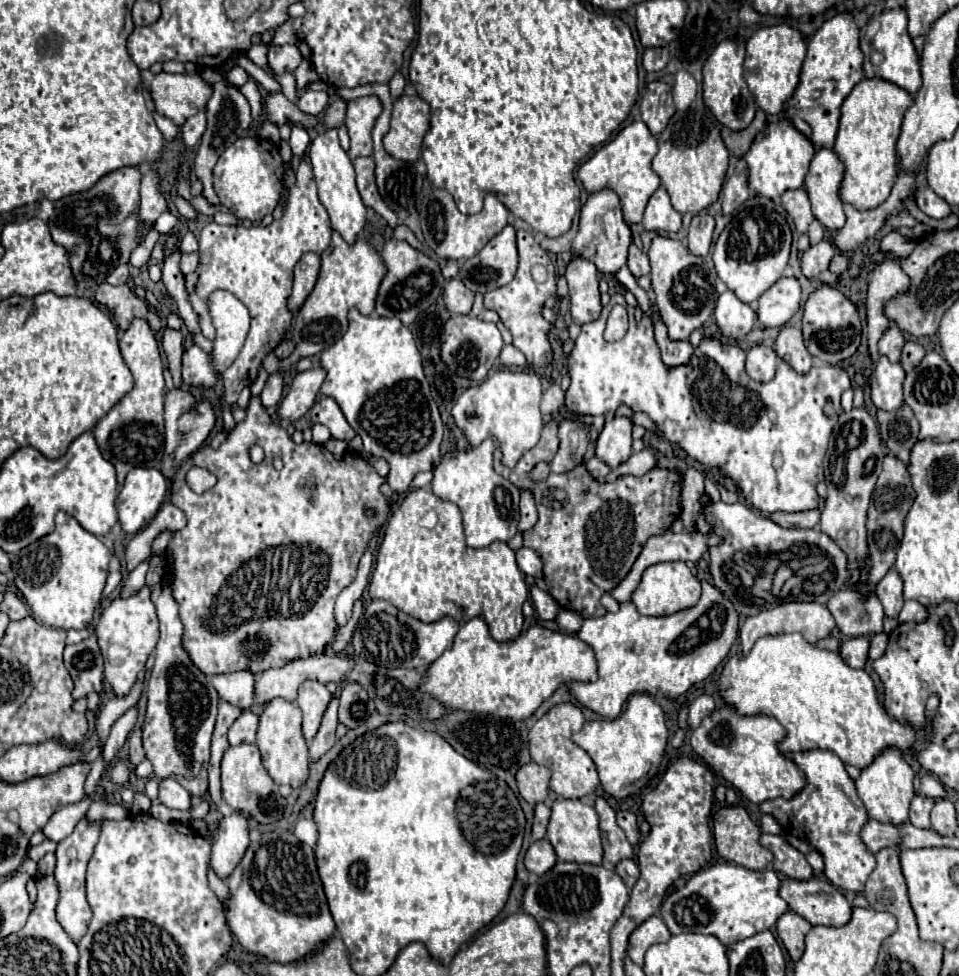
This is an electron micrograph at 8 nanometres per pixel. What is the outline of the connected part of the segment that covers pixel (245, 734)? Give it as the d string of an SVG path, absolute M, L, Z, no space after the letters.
M246 710L242 712L236 722L232 724L232 728L228 730L228 742L230 746L238 746L238 744L254 744L256 742L256 730L258 730L258 716L254 716L254 712Z

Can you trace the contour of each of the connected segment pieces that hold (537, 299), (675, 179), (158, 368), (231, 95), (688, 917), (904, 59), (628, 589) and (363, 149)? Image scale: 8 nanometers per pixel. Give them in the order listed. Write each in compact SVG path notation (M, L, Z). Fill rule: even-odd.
M516 230L516 244L518 244L518 256L520 256L518 272L516 272L516 276L510 284L484 294L484 308L494 310L500 316L502 324L510 330L510 334L514 338L512 344L526 356L528 368L536 370L536 368L544 368L544 366L552 364L552 360L554 360L552 344L550 344L550 338L548 338L552 324L544 320L542 308L544 308L546 298L556 294L556 272L554 272L554 264L548 258L548 252L536 244L536 240L530 232ZM534 264L544 264L548 268L548 280L544 284L536 284L532 280L530 268Z
M676 112L666 130L658 136L658 154L652 170L660 176L662 186L670 194L672 206L680 214L698 214L718 200L728 168L728 150L722 142L720 128L708 112Z
M134 320L120 338L120 352L134 376L134 388L96 424L94 438L102 456L114 464L118 482L132 468L158 468L164 452L164 364L148 322Z
M206 68L204 74L202 74L202 78L212 84L214 94L212 94L208 106L206 106L206 110L208 110L208 128L206 128L202 140L200 140L200 146L198 146L198 154L196 154L196 162L194 162L194 172L196 172L196 176L198 176L198 178L202 180L202 184L204 184L202 196L204 196L210 204L218 206L220 200L216 198L216 192L214 192L214 188L212 188L212 168L214 168L214 164L218 162L220 154L222 154L232 142L236 142L236 138L238 138L244 130L248 130L252 118L250 118L250 104L248 104L248 100L240 94L238 88L232 88L232 86L228 86L228 84L224 82L224 74L222 74L222 72Z
M718 862L694 874L684 888L672 892L662 902L660 914L672 934L682 932L712 934L722 944L730 946L738 940L770 930L776 924L776 920L790 910L788 904L780 898L778 890L780 878L772 868L748 870L738 864Z
M904 8L882 12L878 16L878 22L880 22L880 30L876 30L876 34L872 38L862 36L862 40L860 40L860 50L864 52L866 78L882 78L882 80L888 80L888 82L900 86L908 94L916 94L922 86L920 60L918 60L918 54L914 50L914 44L912 44L908 32L906 32L908 20L906 20Z
M666 532L660 536L652 536L644 548L640 558L634 562L632 570L628 572L628 578L620 582L612 590L612 596L618 602L628 602L632 598L632 592L638 588L642 574L648 566L658 564L658 562L672 562L672 560L682 560L682 562L698 562L702 554L708 550L708 546L714 546L720 542L714 534L686 534L686 532Z
M378 96L348 100L346 128L350 134L350 158L372 156L372 126L382 112Z

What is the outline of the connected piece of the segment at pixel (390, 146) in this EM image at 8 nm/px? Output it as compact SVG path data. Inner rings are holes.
M400 96L394 102L390 132L384 136L384 148L392 158L418 162L426 132L430 130L430 106L418 96Z

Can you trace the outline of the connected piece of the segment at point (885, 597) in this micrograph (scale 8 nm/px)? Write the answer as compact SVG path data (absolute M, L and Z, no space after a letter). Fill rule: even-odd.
M892 568L876 586L876 596L880 598L882 606L884 606L884 616L886 618L896 618L904 606L904 598L902 598L902 582L900 576L896 574L896 570Z

